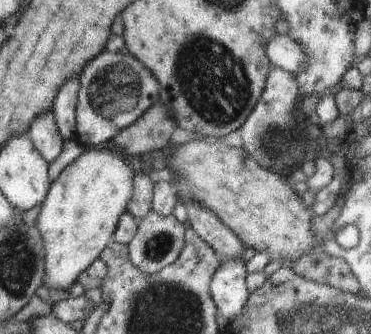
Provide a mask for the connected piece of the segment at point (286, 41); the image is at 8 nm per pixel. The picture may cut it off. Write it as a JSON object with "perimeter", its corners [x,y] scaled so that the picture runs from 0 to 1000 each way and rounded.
{"perimeter":[[[741,99],[714,132],[712,150],[736,198],[779,219],[798,222],[825,198],[825,165],[814,141],[776,105],[757,108]]]}

